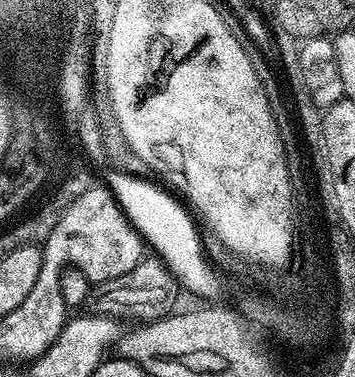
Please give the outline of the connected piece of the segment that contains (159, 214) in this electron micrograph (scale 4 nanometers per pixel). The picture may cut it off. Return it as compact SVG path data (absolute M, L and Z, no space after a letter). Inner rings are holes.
M110 167L104 170L104 186L112 191L134 229L148 246L150 244L155 249L154 254L177 278L180 286L201 299L215 303L216 295L223 289L223 283L220 278L215 277L205 258L200 230L195 227L194 216L187 213L188 208L179 199L178 202L151 183L152 180L148 178L133 176Z

